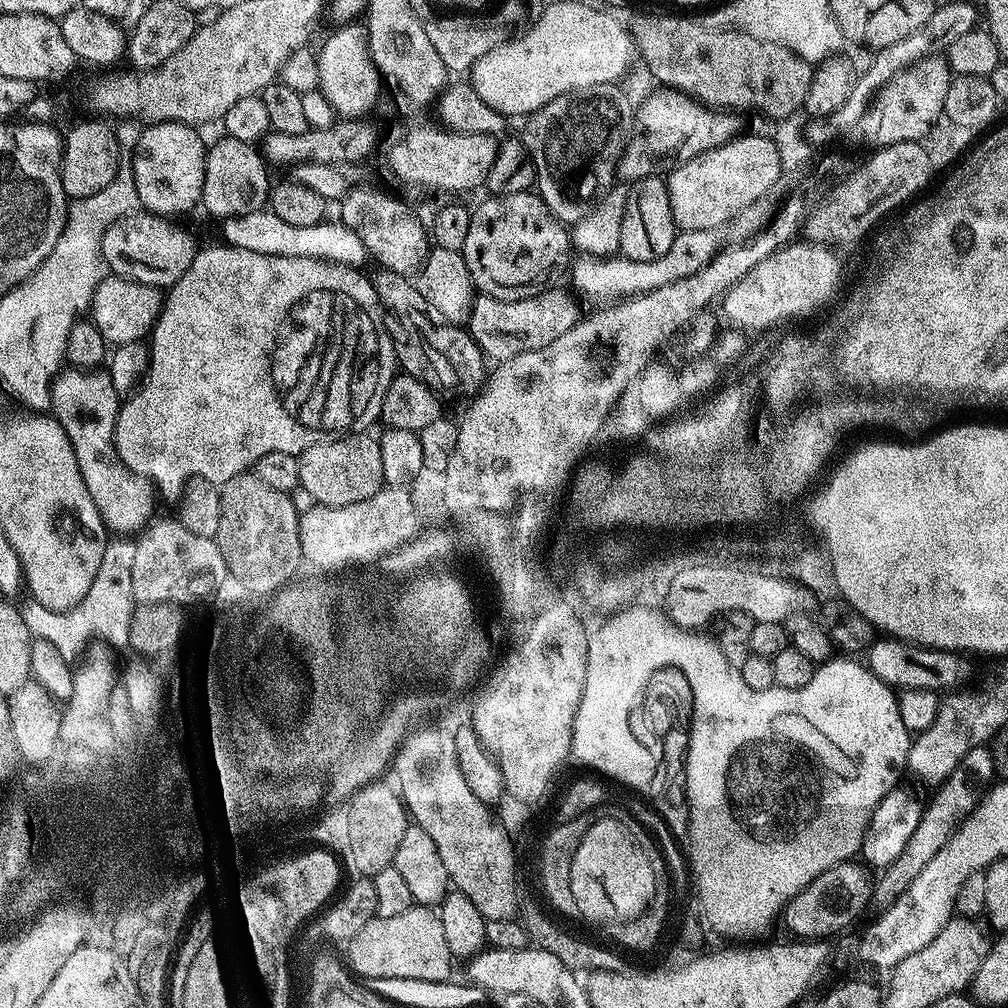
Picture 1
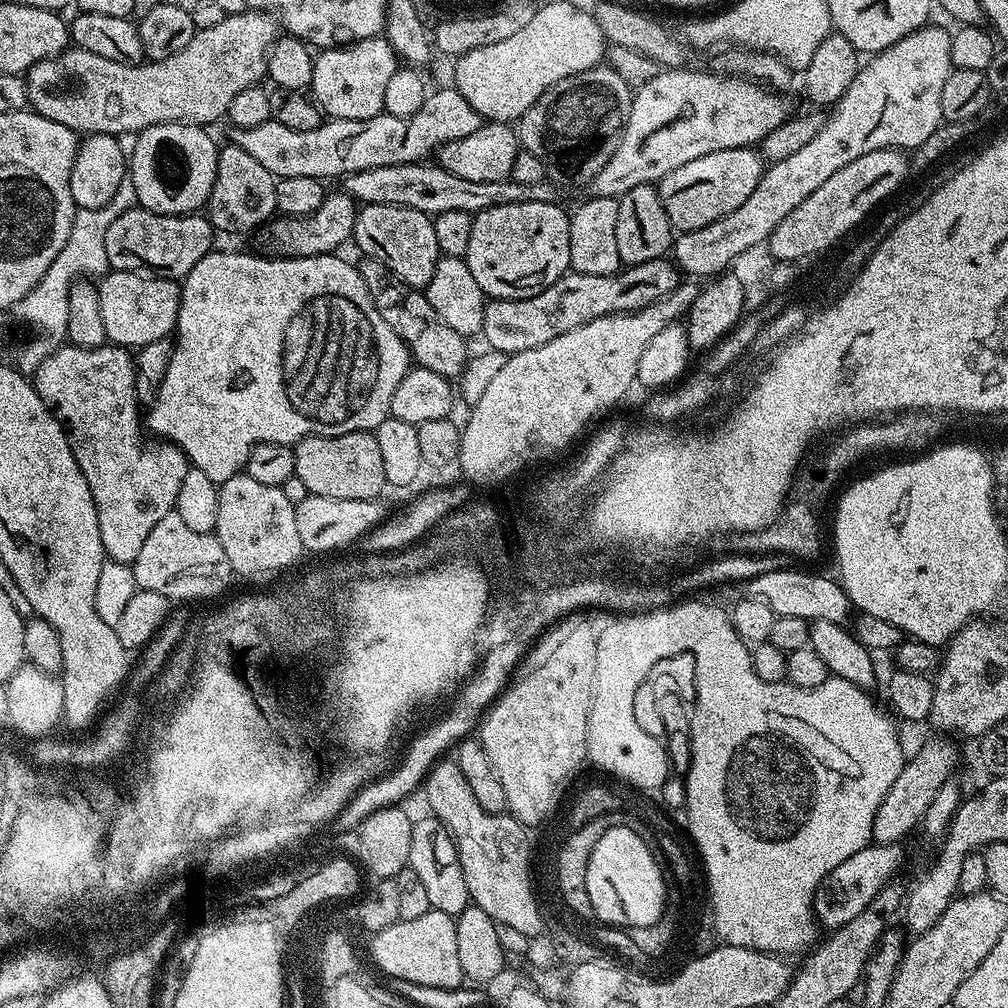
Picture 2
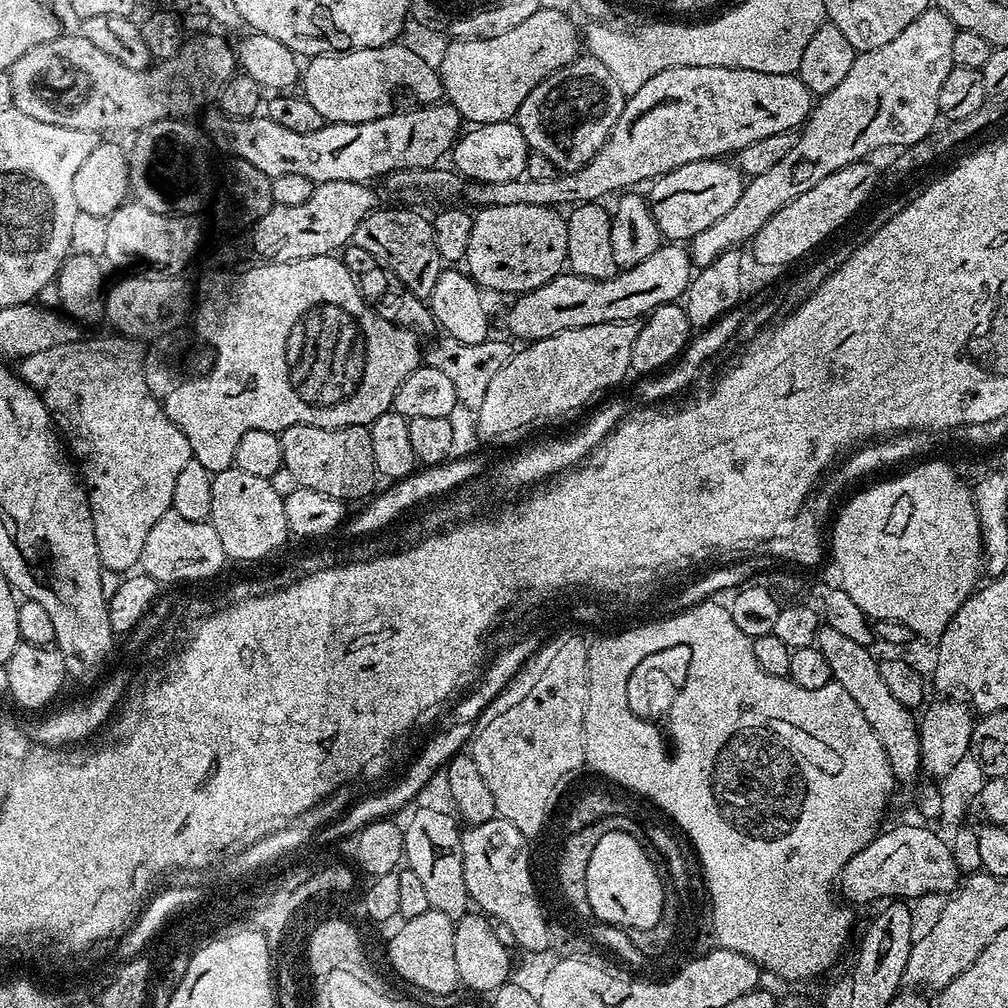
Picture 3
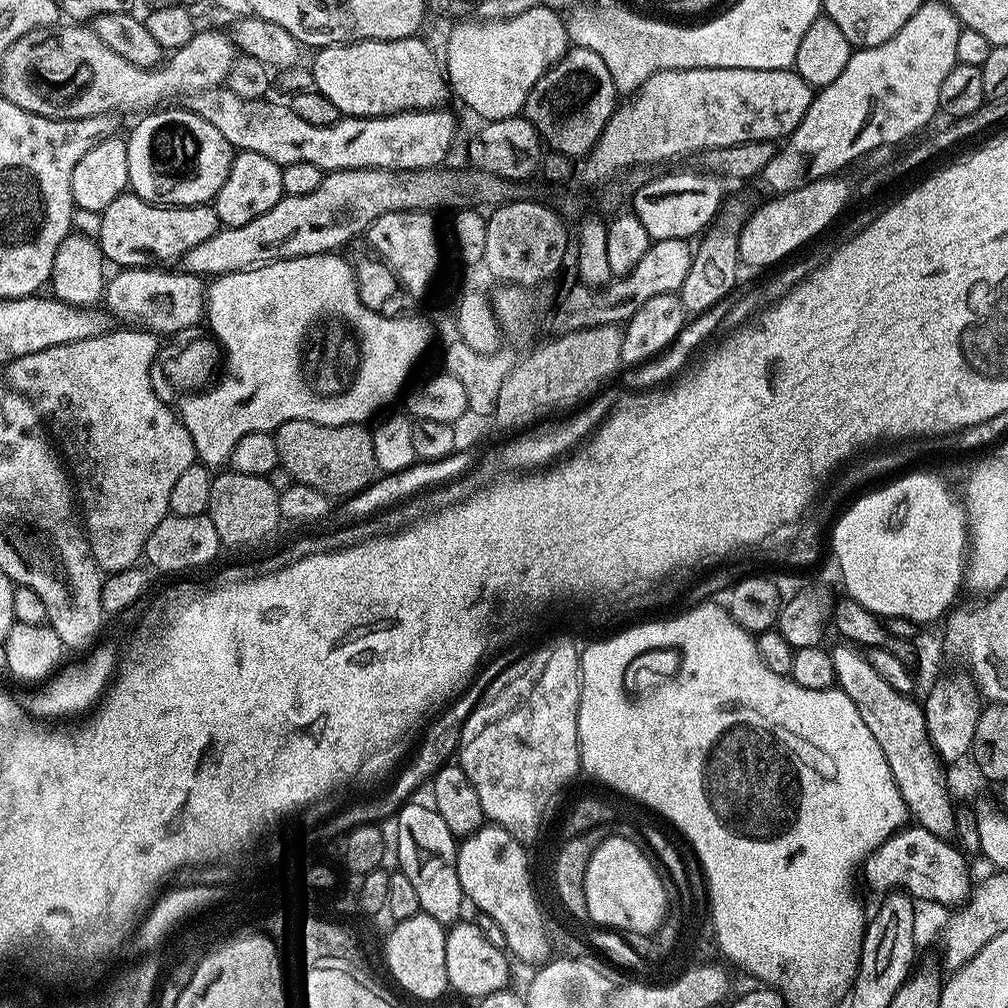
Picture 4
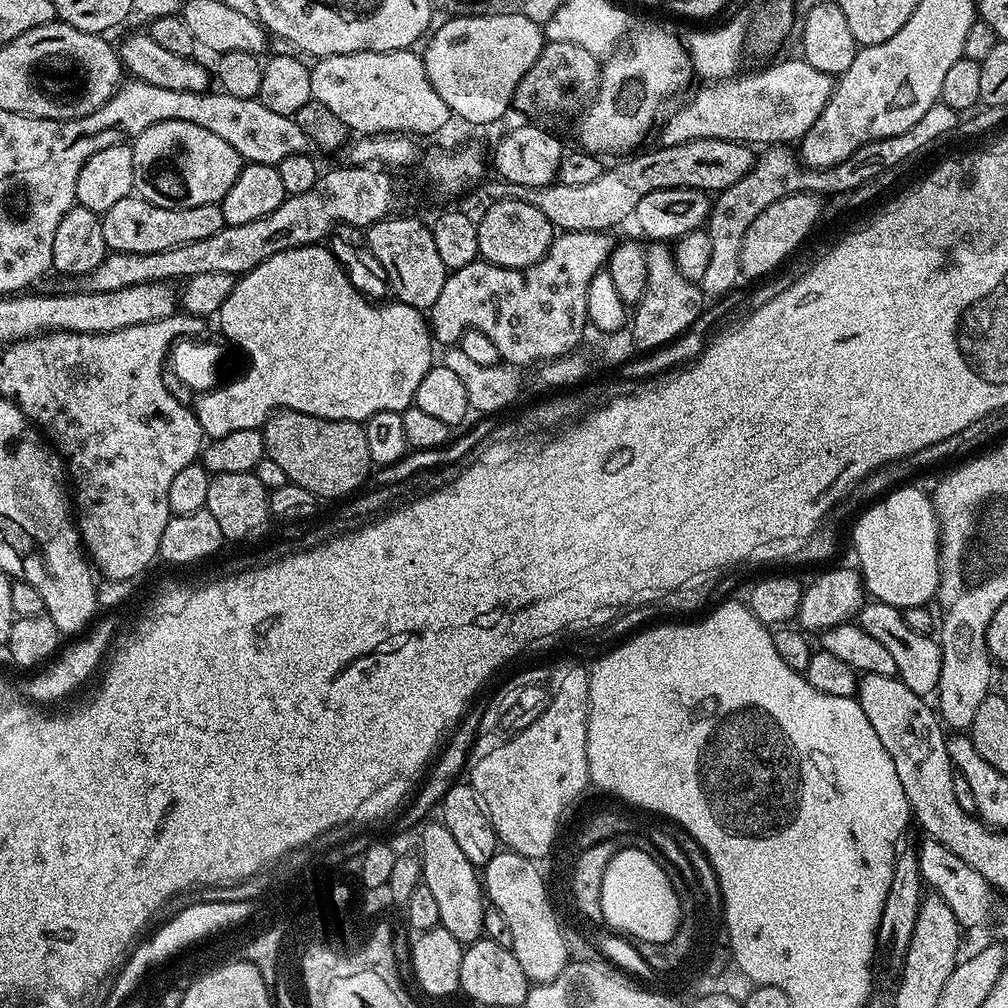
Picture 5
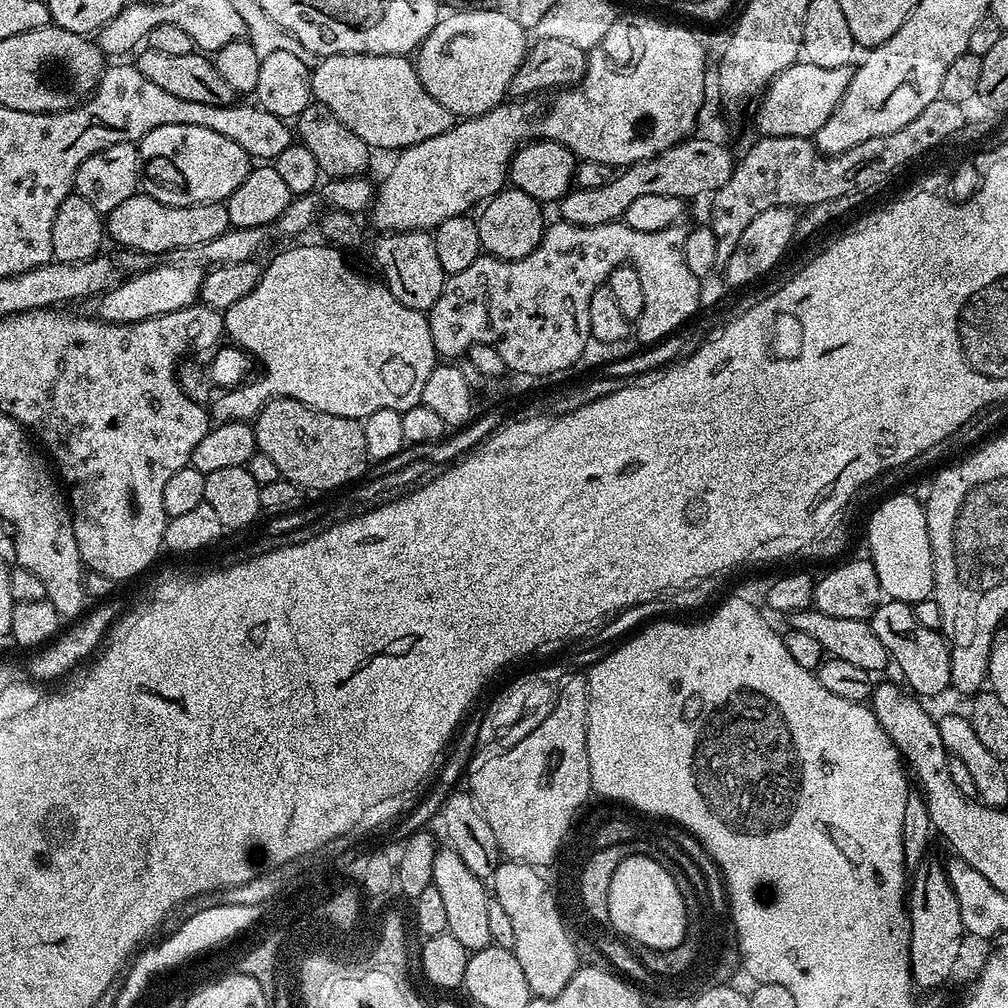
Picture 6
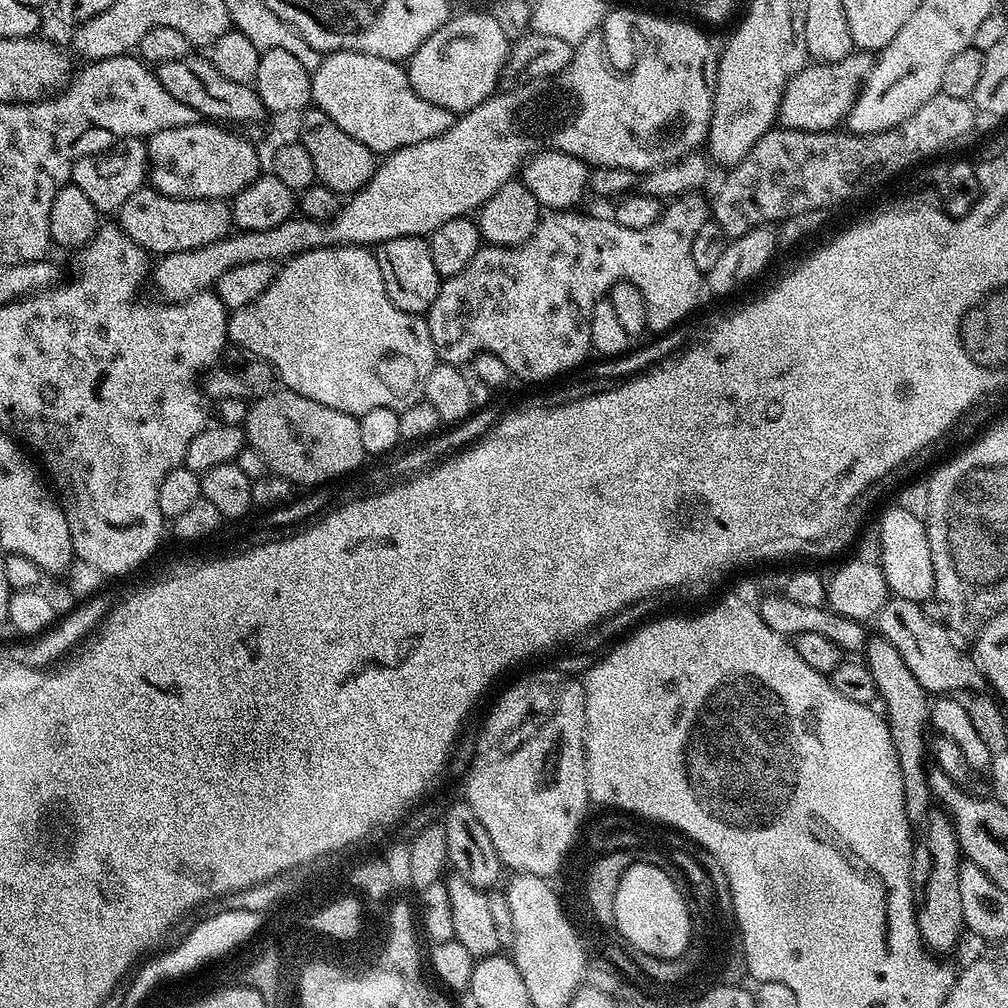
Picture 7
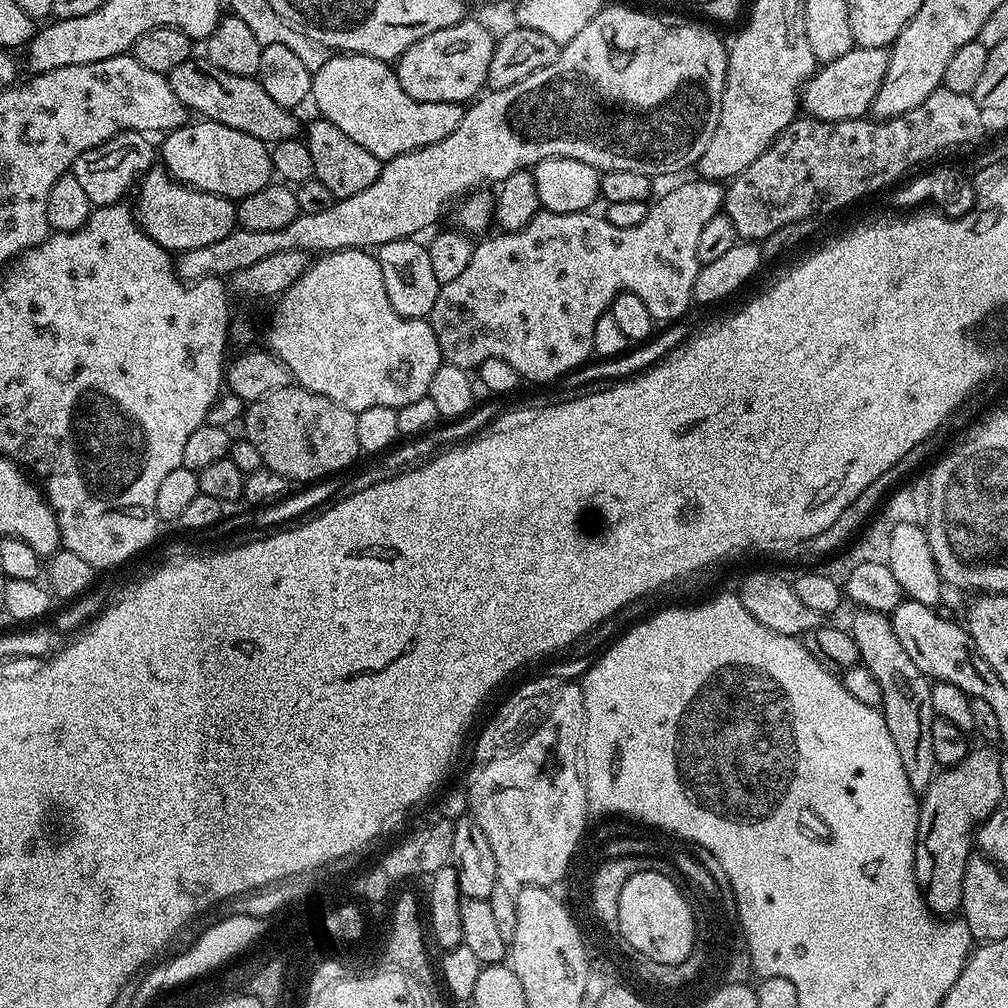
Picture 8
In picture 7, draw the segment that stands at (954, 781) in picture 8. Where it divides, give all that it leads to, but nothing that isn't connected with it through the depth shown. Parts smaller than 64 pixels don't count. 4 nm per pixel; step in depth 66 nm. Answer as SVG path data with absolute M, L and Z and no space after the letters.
M933 810L919 825L912 845L912 899L916 901L916 921L925 948L933 954L948 952L965 931L959 870L962 861L960 843L947 812Z

